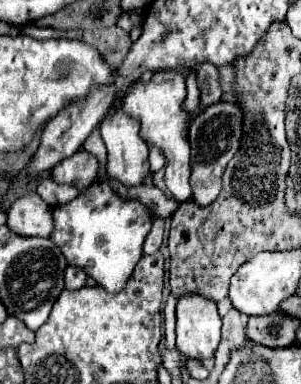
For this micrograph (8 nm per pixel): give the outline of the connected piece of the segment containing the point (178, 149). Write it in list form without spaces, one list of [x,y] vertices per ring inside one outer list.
[[[157,71],[149,81],[135,79],[127,85],[125,91],[117,93],[117,101],[111,105],[109,115],[115,111],[123,111],[129,117],[139,121],[141,139],[149,149],[159,149],[165,157],[165,185],[173,193],[177,201],[191,199],[191,147],[187,139],[189,117],[191,113],[185,109],[183,101],[187,97],[185,75],[177,71]]]

